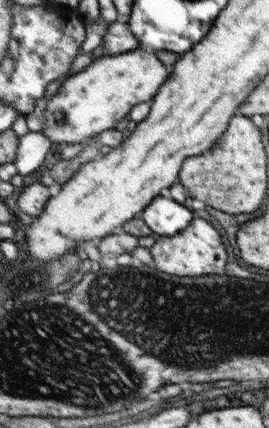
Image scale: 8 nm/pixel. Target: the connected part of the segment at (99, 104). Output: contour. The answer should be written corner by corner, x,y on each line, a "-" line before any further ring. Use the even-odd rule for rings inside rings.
139,47
131,51
115,54
112,56
103,56
93,60
93,63
85,67
82,71
72,74
60,85
57,94
53,95
44,112
45,127
42,132
52,143
81,143
87,137
95,137
113,129
119,119
125,118
125,115
131,111
134,105
148,102
155,97
162,85
170,77
170,70
163,66
161,58
153,51
144,47

